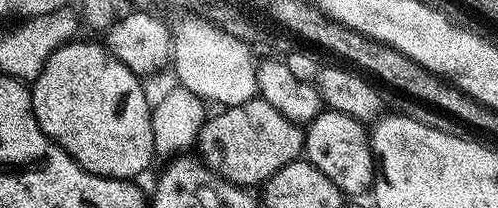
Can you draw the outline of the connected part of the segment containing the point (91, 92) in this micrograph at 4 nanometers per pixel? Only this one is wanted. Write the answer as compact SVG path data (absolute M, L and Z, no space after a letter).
M75 40L61 46L60 49L54 50L52 56L46 62L46 66L40 72L40 76L35 78L30 90L30 99L32 100L32 108L36 120L40 124L40 128L46 135L59 146L64 152L68 152L68 156L72 156L72 160L76 160L76 164L80 164L82 170L87 170L90 174L95 174L101 178L124 178L127 180L137 179L137 174L142 174L150 166L150 161L155 161L156 155L153 148L153 132L152 132L152 102L146 99L146 90L142 87L143 79L139 75L130 71L124 63L121 63L116 56L110 54L105 45L97 46L94 42L82 42L83 40Z

